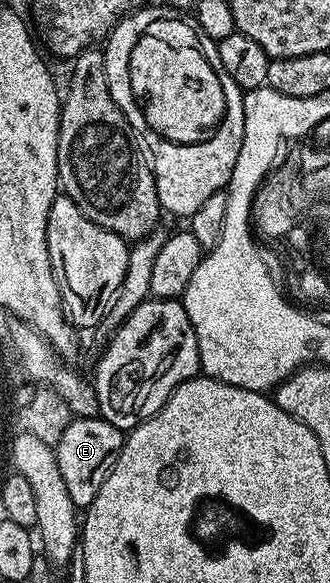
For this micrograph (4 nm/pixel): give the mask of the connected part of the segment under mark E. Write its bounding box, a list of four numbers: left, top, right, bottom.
[53,417,124,508]

